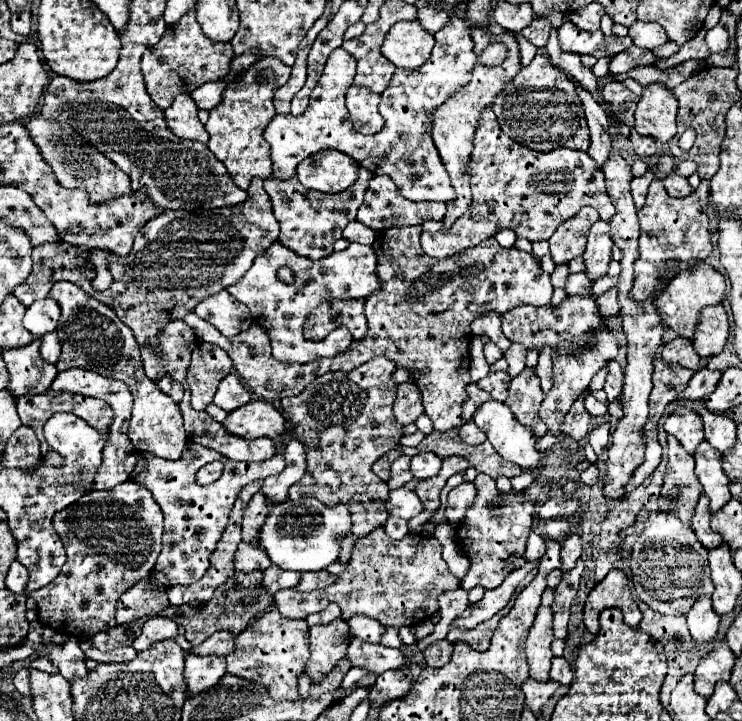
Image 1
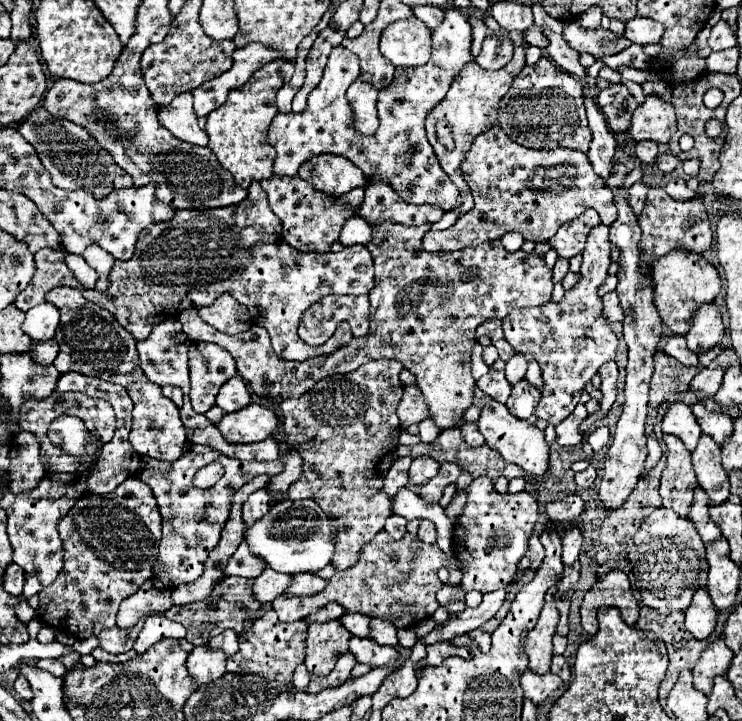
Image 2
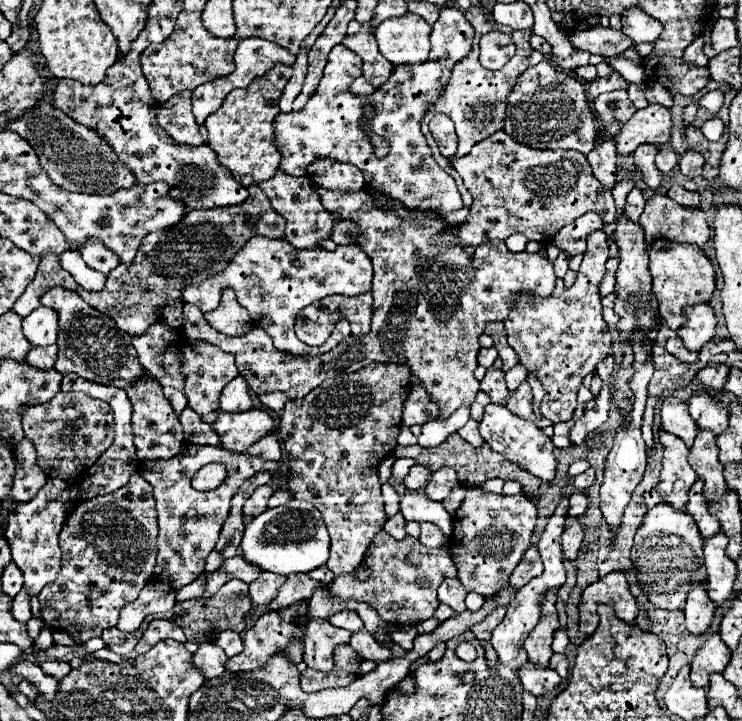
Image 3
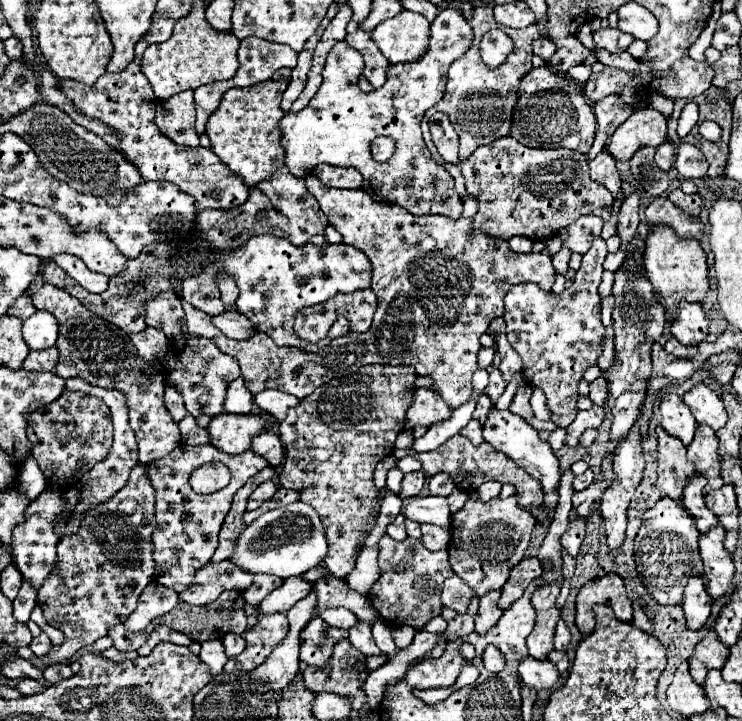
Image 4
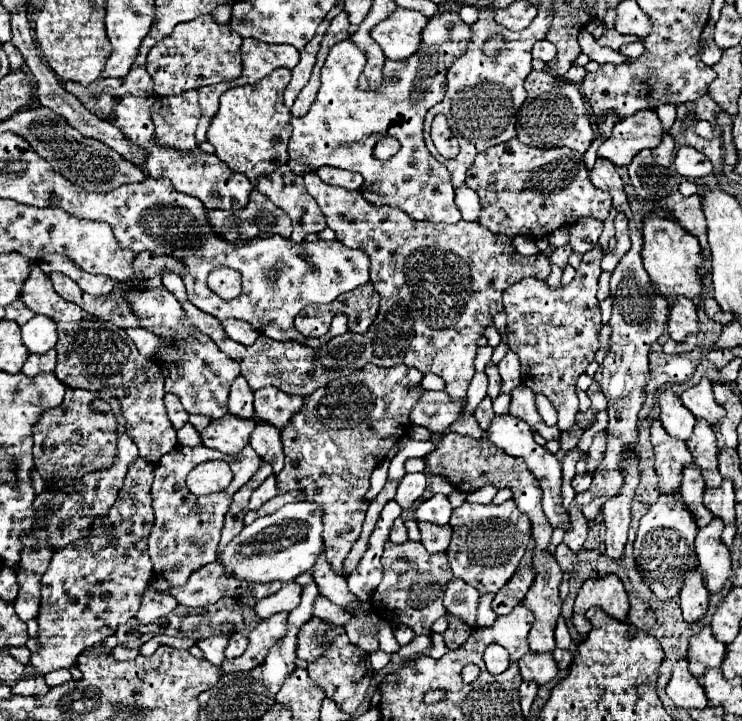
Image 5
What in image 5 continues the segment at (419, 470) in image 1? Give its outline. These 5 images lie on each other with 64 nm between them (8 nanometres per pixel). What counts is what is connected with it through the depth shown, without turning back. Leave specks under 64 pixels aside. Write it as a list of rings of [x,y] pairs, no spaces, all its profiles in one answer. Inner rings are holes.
[[[406,474],[398,484],[398,492],[394,500],[402,508],[408,508],[412,502],[416,502],[422,496],[424,488],[426,488],[426,474]]]

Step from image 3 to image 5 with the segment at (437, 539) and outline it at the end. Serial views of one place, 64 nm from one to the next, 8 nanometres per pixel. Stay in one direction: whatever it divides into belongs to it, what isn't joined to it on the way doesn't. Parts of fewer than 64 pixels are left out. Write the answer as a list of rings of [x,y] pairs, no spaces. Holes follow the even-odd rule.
[[[418,522],[418,528],[422,532],[422,544],[428,552],[444,552],[450,544],[452,538],[452,528],[446,526],[438,526],[438,524],[430,524],[430,522]]]

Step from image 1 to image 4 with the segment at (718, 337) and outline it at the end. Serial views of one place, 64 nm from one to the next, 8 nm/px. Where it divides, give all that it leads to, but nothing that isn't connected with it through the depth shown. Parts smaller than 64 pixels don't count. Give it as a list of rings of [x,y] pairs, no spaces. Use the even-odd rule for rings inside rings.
[[[690,302],[680,304],[680,316],[676,322],[670,324],[672,336],[684,346],[704,342],[708,338],[708,328],[710,318],[706,316],[702,304],[690,304]]]

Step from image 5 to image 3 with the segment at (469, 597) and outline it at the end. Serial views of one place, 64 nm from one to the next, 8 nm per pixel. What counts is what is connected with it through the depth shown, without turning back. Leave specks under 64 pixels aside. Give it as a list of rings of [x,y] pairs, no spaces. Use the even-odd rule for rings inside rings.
[[[445,578],[438,588],[440,604],[450,606],[454,612],[464,612],[466,610],[466,606],[464,606],[466,594],[468,592],[464,590],[464,586],[458,580],[452,580],[452,578]]]

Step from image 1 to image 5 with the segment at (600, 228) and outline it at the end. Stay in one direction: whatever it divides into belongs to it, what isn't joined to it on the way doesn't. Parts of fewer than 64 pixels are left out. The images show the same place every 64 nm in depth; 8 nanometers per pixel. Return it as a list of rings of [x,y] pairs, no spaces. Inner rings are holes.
[[[596,244],[582,256],[574,280],[568,288],[552,290],[536,278],[524,278],[504,292],[504,312],[508,314],[508,346],[518,354],[522,364],[524,384],[544,394],[558,412],[558,428],[570,430],[578,414],[576,380],[594,360],[600,346],[600,308],[598,308],[598,276],[602,274],[600,262],[604,258],[602,246]]]

